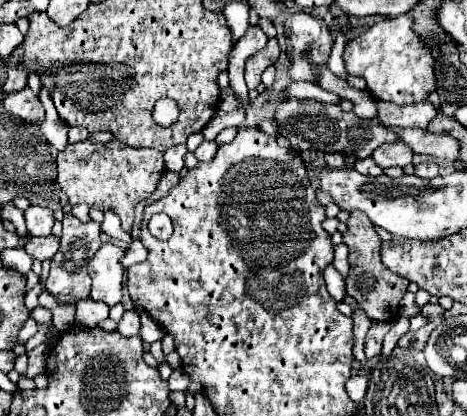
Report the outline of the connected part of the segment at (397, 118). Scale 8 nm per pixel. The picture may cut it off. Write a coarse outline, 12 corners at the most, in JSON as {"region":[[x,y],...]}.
{"region":[[376,100],[380,122],[426,128],[438,114],[428,100],[408,106]]}

